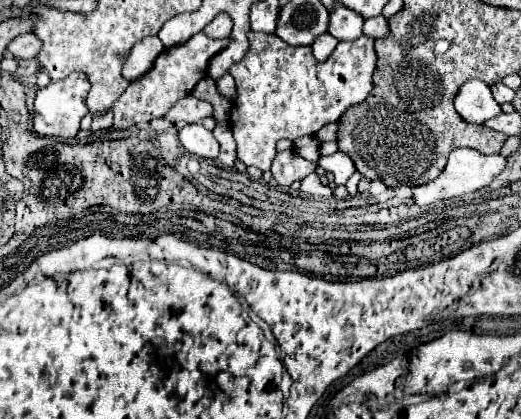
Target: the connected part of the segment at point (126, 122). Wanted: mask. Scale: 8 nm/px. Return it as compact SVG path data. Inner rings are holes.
M197 33L187 43L171 47L171 49L165 49L155 59L153 67L143 77L131 81L129 87L127 87L127 91L119 99L119 103L115 103L113 125L117 129L127 129L131 125L151 121L155 117L165 117L165 113L179 99L187 97L191 93L191 89L207 75L207 65L211 61L211 57L217 55L227 45L229 45L229 37L227 39L211 39L205 33Z

